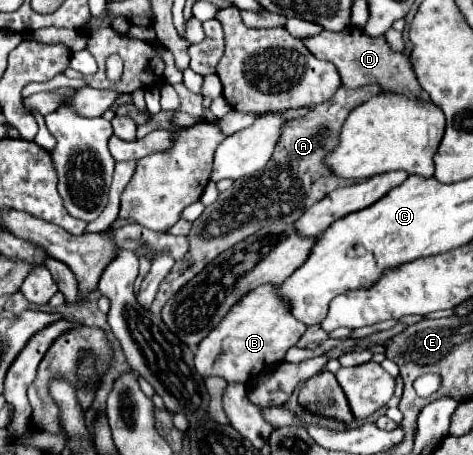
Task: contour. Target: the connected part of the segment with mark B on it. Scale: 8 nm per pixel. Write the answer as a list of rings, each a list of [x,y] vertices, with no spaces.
[[[261,284],[251,290],[229,314],[201,340],[195,354],[195,368],[201,376],[221,376],[227,382],[249,382],[253,374],[259,374],[265,366],[281,362],[291,346],[299,342],[307,326],[297,322],[291,314],[291,306],[279,296],[279,286]]]

